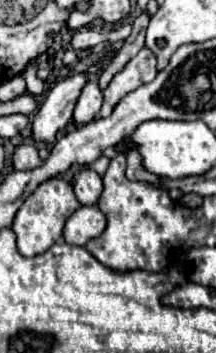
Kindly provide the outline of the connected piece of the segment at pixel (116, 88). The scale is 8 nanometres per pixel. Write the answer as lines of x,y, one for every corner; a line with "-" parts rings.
142,48
128,64
126,68
114,76
114,80
108,84
108,88
104,90
104,106
98,112
96,118
106,118
114,104
118,104
126,94
130,94
132,90
136,90
142,84
148,84
156,78
158,70
156,70
156,56
150,48

